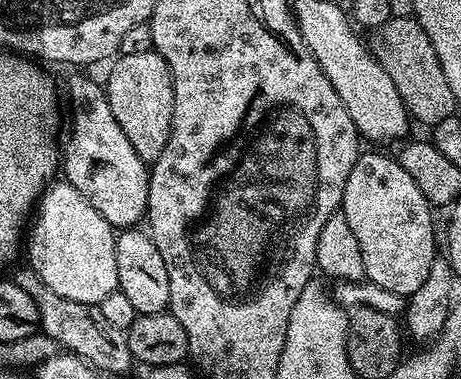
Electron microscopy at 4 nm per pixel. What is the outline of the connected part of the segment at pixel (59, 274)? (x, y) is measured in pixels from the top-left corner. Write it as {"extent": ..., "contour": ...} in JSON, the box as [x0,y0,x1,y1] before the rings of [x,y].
{"extent":[25,179,119,306],"contour":[[[59,179],[43,190],[37,202],[37,212],[25,241],[25,253],[27,249],[30,268],[50,290],[74,302],[99,306],[105,295],[119,288],[116,236],[116,230],[93,211],[85,195],[66,179]]]}

